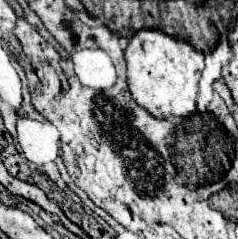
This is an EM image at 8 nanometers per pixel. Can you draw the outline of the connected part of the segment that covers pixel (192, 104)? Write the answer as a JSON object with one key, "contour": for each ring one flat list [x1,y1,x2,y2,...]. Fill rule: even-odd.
{"contour":[[138,30,126,48,126,62,128,62,128,88,132,98,146,108,156,118,168,118,168,116,190,116,196,110,196,98,198,98,198,80,204,70,204,52,196,50,190,42,168,36,160,30]]}

